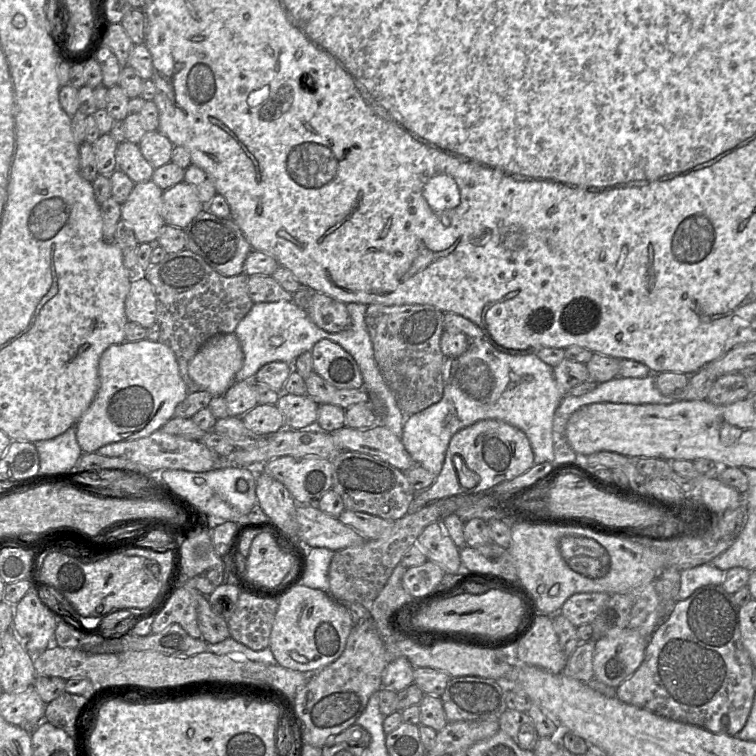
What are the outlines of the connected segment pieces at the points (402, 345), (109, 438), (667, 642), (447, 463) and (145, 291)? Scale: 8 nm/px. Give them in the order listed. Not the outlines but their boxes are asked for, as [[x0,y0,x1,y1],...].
[[365,304,446,417],[75,338,187,453],[616,585,755,736],[408,420,534,513],[125,278,157,329]]

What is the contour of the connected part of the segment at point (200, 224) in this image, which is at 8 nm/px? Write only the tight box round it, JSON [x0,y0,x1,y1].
[182,208,251,276]

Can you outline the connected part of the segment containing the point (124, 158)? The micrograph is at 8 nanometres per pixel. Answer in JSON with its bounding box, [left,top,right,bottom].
[117,141,154,184]

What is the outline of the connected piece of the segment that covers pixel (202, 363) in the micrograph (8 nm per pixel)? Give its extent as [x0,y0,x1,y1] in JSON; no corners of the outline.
[188,334,244,396]

